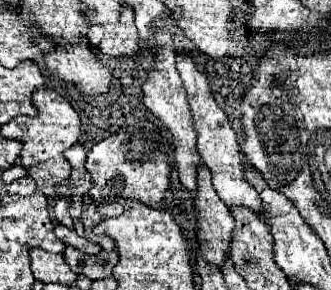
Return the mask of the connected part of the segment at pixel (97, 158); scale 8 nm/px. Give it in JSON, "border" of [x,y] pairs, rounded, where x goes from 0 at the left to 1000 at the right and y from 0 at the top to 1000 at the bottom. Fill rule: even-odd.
{"border":[[[429,414],[381,448],[314,476],[284,497],[266,524],[260,579],[284,614],[272,676],[284,683],[308,745],[363,745],[381,690],[423,690],[447,710],[471,710],[495,690],[502,655],[514,648],[520,566],[514,538],[526,531],[508,441],[477,414]]]}

